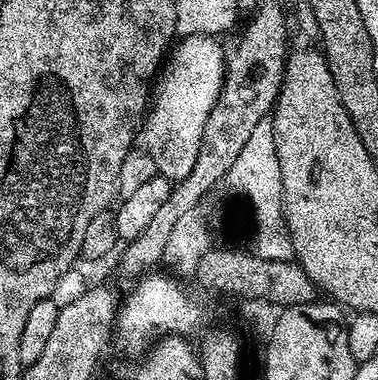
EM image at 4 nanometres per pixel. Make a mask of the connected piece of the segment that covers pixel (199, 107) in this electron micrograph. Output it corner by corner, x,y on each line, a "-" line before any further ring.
187,35
180,41
152,84
151,102
143,120
143,149
155,161
158,175
170,181
187,177
195,166
204,126
224,85
227,58
226,49
212,35

